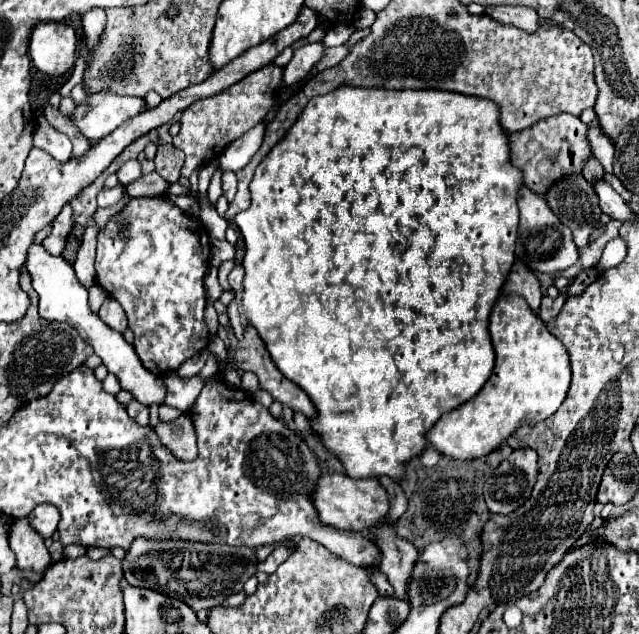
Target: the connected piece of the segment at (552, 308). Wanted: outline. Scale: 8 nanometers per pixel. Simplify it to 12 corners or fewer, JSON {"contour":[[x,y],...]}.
{"contour":[[565,295],[557,299],[545,297],[539,317],[549,323],[559,315]]}

